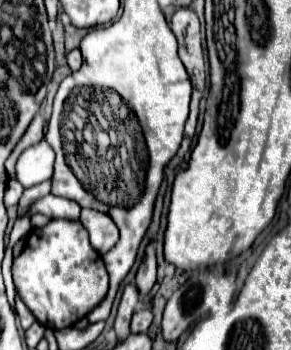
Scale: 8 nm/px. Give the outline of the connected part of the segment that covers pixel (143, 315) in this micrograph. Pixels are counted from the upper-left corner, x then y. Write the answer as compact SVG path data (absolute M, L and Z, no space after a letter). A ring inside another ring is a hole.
M136 310L132 316L132 326L130 330L134 334L138 332L148 332L148 326L152 324L152 312L150 310Z

